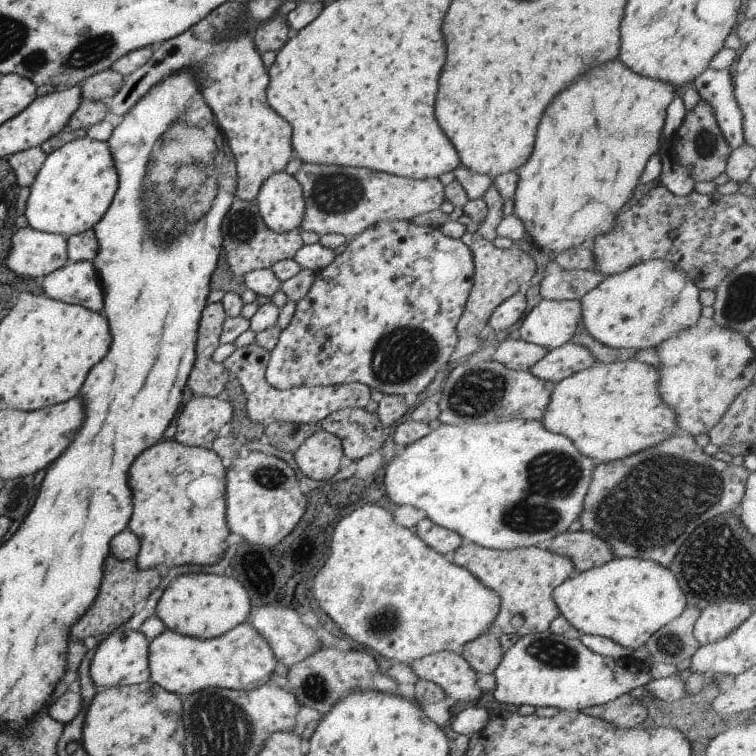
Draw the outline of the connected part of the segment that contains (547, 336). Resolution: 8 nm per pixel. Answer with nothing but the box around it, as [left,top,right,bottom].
[518,300,582,349]

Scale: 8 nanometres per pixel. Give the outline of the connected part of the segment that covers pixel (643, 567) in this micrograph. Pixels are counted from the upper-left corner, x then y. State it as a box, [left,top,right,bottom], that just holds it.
[552,557,686,650]

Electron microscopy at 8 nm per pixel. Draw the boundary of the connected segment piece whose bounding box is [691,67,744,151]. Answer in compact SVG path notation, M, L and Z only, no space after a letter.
M707 68L691 82L700 98L712 108L717 126L732 151L744 142L742 112L733 98L727 69Z

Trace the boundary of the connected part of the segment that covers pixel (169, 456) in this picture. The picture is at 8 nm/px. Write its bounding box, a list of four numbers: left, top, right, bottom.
[127,439,227,570]

